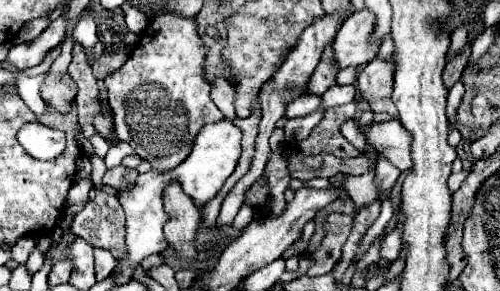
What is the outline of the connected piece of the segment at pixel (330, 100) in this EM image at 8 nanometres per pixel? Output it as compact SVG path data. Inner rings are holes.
M331 86L325 94L323 94L323 110L331 108L331 106L341 106L351 102L357 96L357 88L355 86Z

